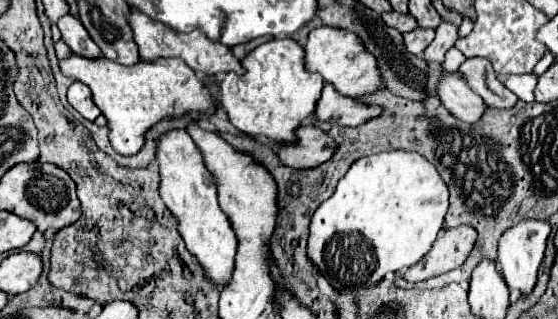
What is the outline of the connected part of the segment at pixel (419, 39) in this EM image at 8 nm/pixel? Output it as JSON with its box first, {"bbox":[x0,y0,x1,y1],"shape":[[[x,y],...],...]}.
{"bbox":[404,26,436,56],"shape":[[[416,26],[412,32],[408,32],[404,36],[408,52],[412,52],[416,56],[422,56],[426,46],[434,40],[434,34],[436,34],[436,30],[422,30],[422,26]]]}

